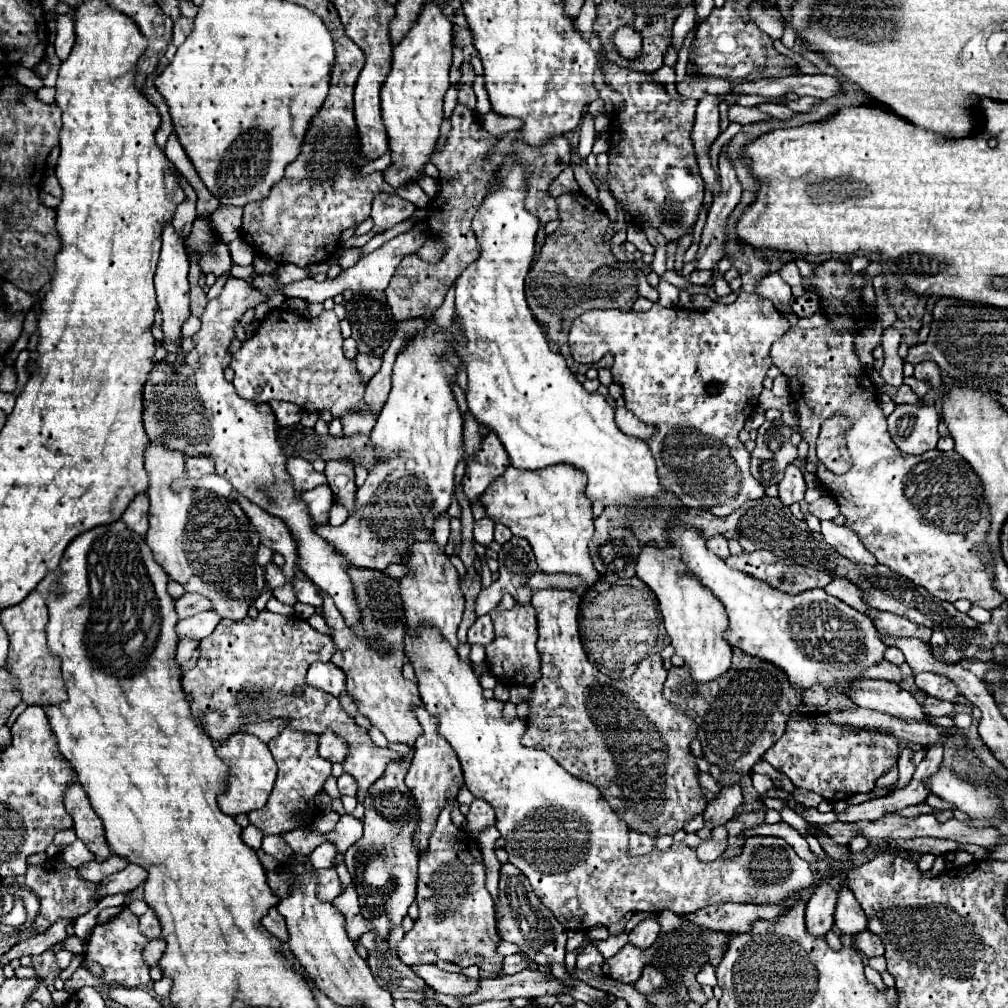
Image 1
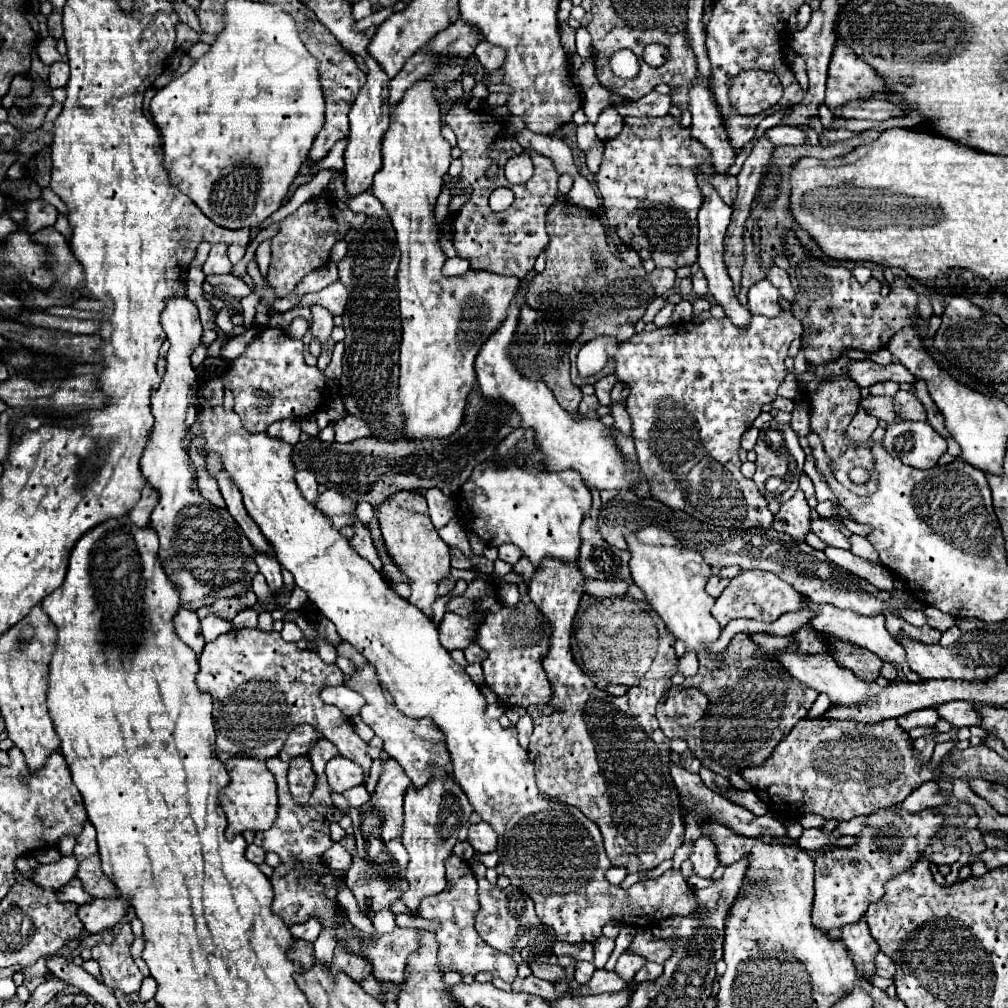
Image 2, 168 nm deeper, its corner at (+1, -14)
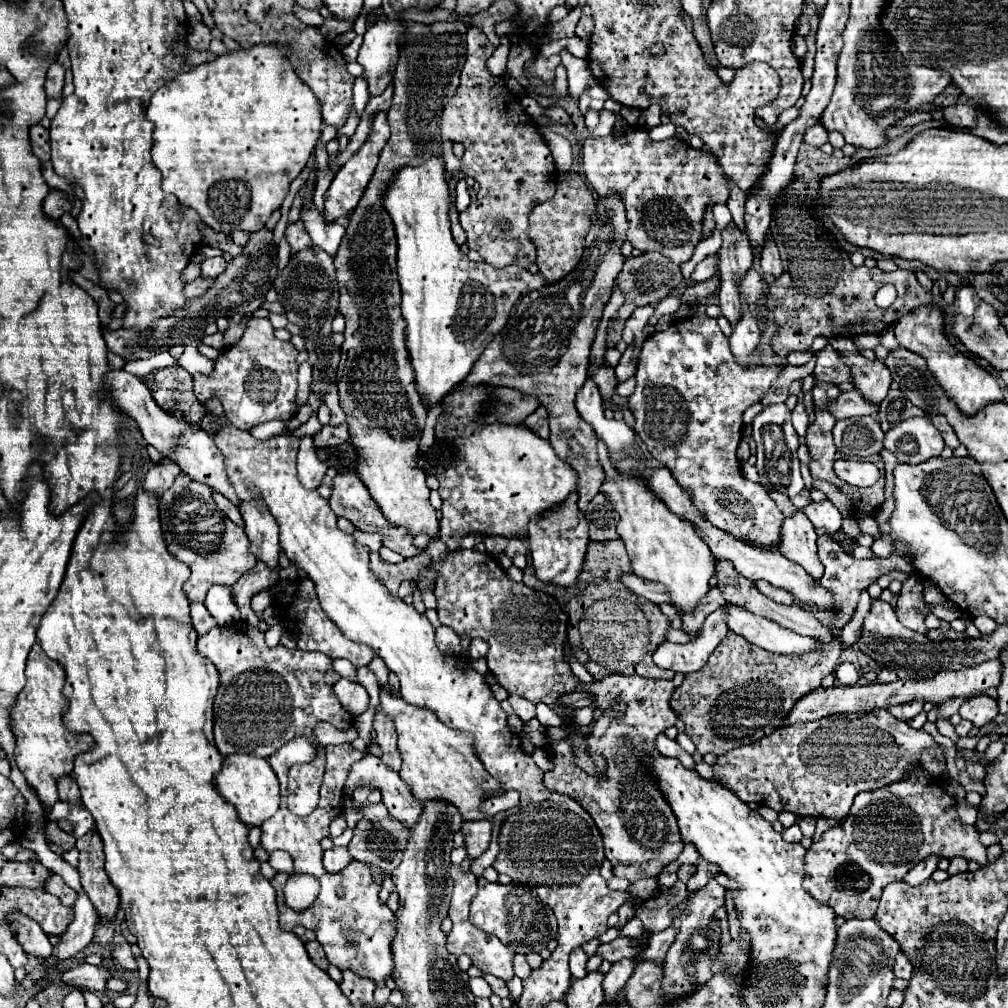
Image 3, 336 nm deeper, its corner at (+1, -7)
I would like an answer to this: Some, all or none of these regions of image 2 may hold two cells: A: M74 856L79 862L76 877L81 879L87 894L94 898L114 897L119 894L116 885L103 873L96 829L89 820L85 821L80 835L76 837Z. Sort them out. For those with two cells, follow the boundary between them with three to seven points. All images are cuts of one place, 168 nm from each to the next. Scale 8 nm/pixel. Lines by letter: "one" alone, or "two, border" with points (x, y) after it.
A: one

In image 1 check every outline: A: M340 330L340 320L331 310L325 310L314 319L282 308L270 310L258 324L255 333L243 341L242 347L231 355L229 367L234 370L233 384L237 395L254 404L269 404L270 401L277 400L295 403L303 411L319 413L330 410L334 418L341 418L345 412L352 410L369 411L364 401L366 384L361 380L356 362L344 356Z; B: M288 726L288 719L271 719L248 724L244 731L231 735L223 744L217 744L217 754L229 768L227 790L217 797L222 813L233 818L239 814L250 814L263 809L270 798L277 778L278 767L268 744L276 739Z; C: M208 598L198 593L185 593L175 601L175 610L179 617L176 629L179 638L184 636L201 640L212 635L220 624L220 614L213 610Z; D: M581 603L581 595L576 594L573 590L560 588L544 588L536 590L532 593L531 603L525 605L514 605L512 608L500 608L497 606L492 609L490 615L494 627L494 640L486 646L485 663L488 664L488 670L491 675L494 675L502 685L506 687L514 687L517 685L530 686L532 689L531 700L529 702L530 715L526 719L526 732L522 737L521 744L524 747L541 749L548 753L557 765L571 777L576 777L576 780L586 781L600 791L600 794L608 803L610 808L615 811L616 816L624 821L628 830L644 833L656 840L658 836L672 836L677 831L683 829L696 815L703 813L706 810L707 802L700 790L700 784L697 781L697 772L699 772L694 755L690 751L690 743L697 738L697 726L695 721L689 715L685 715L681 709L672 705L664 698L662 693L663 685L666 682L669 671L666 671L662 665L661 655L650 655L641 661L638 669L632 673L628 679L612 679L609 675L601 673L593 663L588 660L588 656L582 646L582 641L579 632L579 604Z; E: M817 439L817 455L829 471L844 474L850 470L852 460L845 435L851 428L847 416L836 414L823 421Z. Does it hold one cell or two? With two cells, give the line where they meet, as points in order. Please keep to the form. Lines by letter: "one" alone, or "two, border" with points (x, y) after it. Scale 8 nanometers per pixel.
A: one
B: two, border (244, 731), (257, 736), (266, 744)
C: two, border (212, 610), (205, 609), (179, 620)
D: two, border (530, 604), (536, 615), (536, 649), (540, 658), (541, 673), (531, 688)
E: one

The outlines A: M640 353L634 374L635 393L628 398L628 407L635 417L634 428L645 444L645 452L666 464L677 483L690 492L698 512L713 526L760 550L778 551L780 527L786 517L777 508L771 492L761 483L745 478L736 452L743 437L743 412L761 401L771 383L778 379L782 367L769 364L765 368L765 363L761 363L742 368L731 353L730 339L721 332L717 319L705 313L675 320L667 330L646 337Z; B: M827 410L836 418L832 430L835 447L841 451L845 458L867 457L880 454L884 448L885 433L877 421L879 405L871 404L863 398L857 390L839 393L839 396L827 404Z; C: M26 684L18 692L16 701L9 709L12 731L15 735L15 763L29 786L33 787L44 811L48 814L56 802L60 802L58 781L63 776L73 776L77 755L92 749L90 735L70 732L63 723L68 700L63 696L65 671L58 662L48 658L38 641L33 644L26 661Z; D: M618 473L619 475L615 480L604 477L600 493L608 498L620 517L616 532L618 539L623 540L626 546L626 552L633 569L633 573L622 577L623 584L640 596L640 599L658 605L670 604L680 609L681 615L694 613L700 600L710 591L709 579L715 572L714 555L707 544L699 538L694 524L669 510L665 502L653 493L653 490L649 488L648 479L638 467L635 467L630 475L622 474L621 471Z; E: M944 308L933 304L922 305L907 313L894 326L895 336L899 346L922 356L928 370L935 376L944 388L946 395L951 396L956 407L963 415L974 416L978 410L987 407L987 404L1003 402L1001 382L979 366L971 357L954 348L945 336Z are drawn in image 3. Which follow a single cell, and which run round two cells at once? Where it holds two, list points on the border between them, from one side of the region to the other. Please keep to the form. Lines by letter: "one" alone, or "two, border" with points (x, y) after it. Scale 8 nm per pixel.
A: one
B: two, border (876, 417), (870, 414), (863, 414), (836, 420)
C: one
D: two, border (633, 573), (647, 580), (659, 581), (667, 589), (667, 593), (675, 605)
E: one

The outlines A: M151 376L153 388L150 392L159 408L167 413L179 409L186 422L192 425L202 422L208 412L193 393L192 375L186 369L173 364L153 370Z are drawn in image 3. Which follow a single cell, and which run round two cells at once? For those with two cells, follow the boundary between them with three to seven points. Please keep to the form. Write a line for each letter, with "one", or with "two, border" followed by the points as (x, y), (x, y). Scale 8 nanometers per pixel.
A: one

